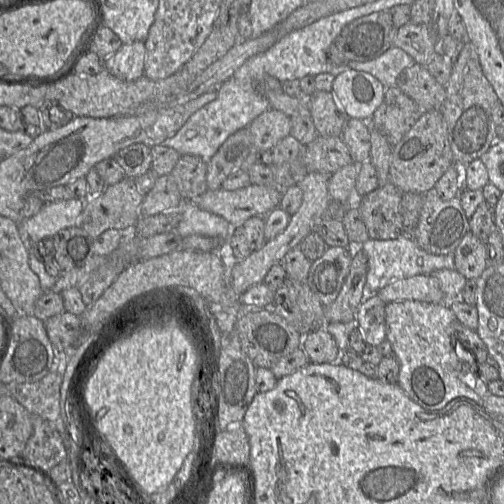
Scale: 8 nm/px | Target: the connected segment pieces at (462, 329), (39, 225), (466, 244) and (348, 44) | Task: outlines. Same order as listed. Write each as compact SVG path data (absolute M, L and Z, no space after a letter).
M397 300L385 307L386 339L399 362L397 384L420 406L440 410L451 400L466 397L477 404L490 394L477 369L489 356L476 331L464 326L446 303Z
M79 198L45 203L36 215L26 219L30 240L38 242L53 237L61 229L78 226L84 206L84 199Z
M468 231L454 251L454 263L467 280L477 280L487 267L485 242Z
M389 10L374 12L353 20L343 28L328 49L328 59L336 67L346 67L349 62L373 60L393 46L398 28L394 26Z

